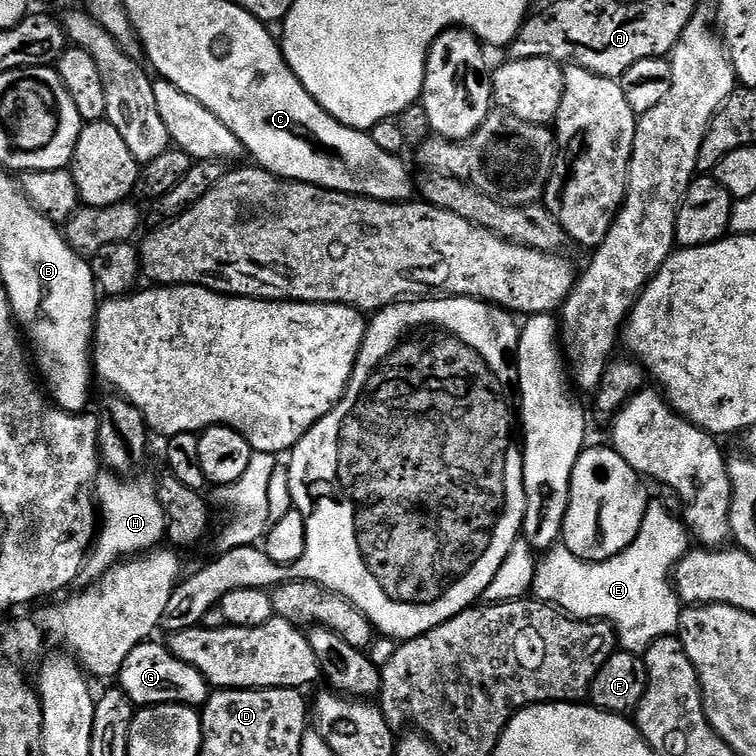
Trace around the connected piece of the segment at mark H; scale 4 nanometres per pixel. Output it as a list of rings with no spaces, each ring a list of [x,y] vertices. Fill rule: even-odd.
[[[116,474],[99,477],[98,508],[102,513],[102,527],[86,565],[87,575],[92,575],[92,578],[103,576],[109,568],[125,558],[155,549],[165,539],[168,519],[164,516],[164,507],[160,505],[157,485],[148,480],[141,484],[128,483],[132,482]]]

